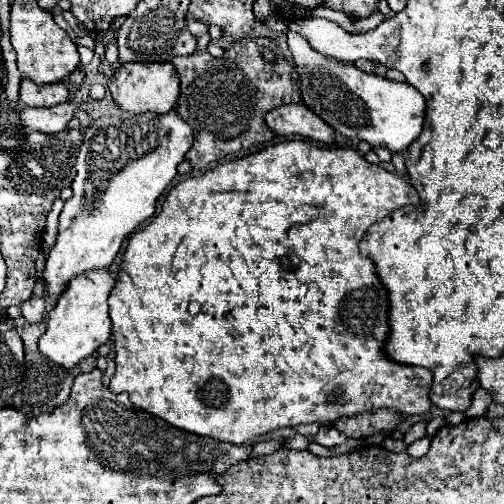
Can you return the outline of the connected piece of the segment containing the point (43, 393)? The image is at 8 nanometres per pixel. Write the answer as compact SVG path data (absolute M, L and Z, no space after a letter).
M16 318L14 320L16 328L18 328L18 334L22 336L24 340L24 348L28 350L28 356L26 356L26 382L24 382L24 388L18 390L14 394L14 400L12 400L12 406L18 408L20 412L24 412L26 416L38 416L38 414L44 414L44 412L52 412L54 408L62 406L68 396L70 396L70 388L72 388L72 382L74 378L80 374L80 372L88 372L92 368L96 368L96 358L98 356L108 356L110 354L110 344L104 344L100 346L90 358L82 360L78 366L74 366L72 370L66 370L66 368L60 368L60 364L56 362L50 362L46 356L42 356L38 352L38 340L40 336L46 332L46 324L30 324L28 320L22 320L22 318Z

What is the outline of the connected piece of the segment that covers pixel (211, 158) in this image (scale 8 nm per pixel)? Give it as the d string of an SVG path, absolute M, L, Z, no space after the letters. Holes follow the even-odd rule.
M186 18L188 30L198 38L198 48L190 56L176 56L172 60L180 76L180 98L176 104L178 114L192 126L194 144L186 154L186 160L194 170L202 170L222 156L238 150L270 142L274 134L266 128L264 116L272 108L298 102L298 74L290 62L286 62L278 46L266 38L244 38L226 50L222 58L212 58L206 50L210 36L204 22ZM262 48L270 48L278 54L276 64L262 60Z

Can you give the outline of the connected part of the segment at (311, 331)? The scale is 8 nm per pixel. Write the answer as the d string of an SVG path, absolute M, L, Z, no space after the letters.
M292 140L268 146L256 154L218 164L210 172L186 178L166 196L162 212L152 222L134 232L128 240L126 254L118 270L118 282L110 292L110 320L116 350L116 374L110 380L114 394L128 392L130 402L168 424L198 434L210 436L228 444L244 444L252 438L284 426L298 424L332 424L338 416L370 412L372 408L394 408L404 416L422 416L430 410L428 388L432 384L432 372L426 368L410 368L394 364L384 354L388 338L388 298L386 288L378 282L372 260L358 252L358 244L364 232L390 212L408 204L418 204L418 192L404 178L386 172L382 166L374 166L364 160L352 148L318 148L306 140Z

